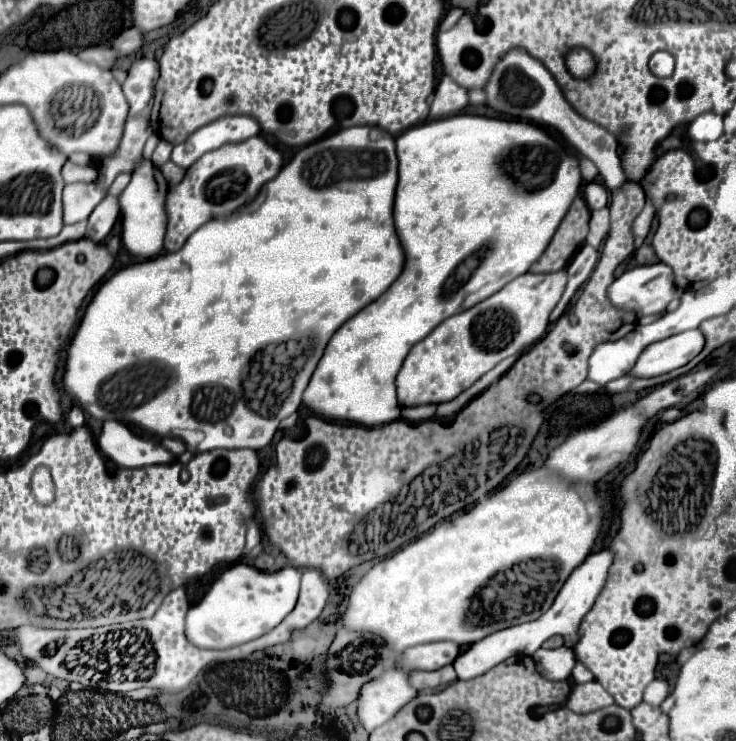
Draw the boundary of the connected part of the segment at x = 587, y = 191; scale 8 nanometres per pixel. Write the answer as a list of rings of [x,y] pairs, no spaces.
[[[587,182],[585,188],[583,188],[583,196],[585,196],[585,202],[591,210],[597,210],[597,208],[605,208],[607,206],[607,190],[597,184],[597,182]]]

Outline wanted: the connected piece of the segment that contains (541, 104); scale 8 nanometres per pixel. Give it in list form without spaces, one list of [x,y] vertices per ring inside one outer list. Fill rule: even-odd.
[[[521,48],[511,50],[509,56],[499,60],[497,68],[493,70],[493,76],[489,78],[489,84],[485,86],[485,94],[487,94],[487,104],[497,112],[557,128],[561,132],[561,136],[567,140],[567,144],[571,144],[575,148],[575,152],[579,152],[595,162],[595,166],[599,168],[599,174],[603,176],[605,186],[609,190],[621,188],[621,184],[627,180],[623,174],[619,156],[617,156],[617,142],[615,142],[613,134],[609,134],[605,128],[601,128],[597,124],[591,124],[583,116],[579,116],[567,104],[555,78],[547,72],[547,68],[539,60],[531,58],[525,50],[521,50]]]

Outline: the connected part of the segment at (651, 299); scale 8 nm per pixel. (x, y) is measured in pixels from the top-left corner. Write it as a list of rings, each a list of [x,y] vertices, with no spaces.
[[[657,262],[657,264],[651,264],[651,266],[637,266],[637,268],[631,268],[631,270],[623,272],[607,288],[607,296],[613,302],[613,306],[617,306],[621,310],[635,312],[637,316],[639,314],[651,316],[651,314],[663,314],[667,304],[677,296],[677,290],[675,290],[671,268],[663,262]]]

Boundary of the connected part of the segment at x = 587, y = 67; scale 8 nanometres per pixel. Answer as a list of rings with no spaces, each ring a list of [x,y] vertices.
[[[575,48],[567,54],[567,68],[575,78],[589,78],[595,68],[595,60],[585,48]]]

